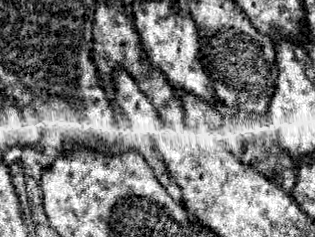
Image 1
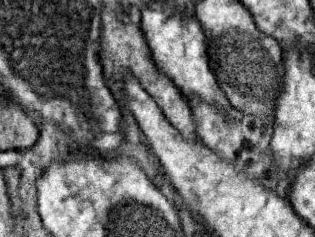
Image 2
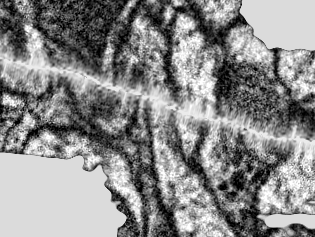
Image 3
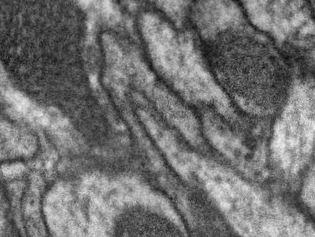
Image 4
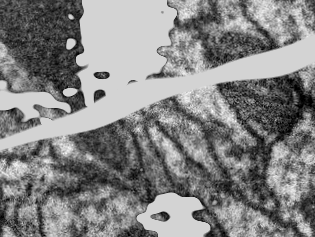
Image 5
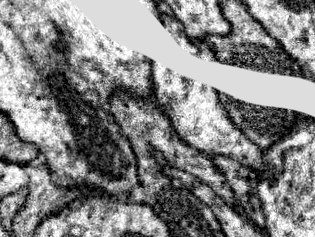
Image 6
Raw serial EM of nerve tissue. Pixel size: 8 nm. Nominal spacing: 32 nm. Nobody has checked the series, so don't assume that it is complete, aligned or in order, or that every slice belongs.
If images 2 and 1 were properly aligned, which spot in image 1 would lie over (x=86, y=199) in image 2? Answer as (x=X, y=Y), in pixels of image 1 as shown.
(x=92, y=198)

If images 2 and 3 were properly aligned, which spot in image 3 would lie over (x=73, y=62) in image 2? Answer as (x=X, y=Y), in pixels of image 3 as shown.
(x=94, y=32)

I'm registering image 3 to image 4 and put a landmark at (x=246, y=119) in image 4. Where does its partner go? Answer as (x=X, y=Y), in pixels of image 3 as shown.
(x=245, y=160)

